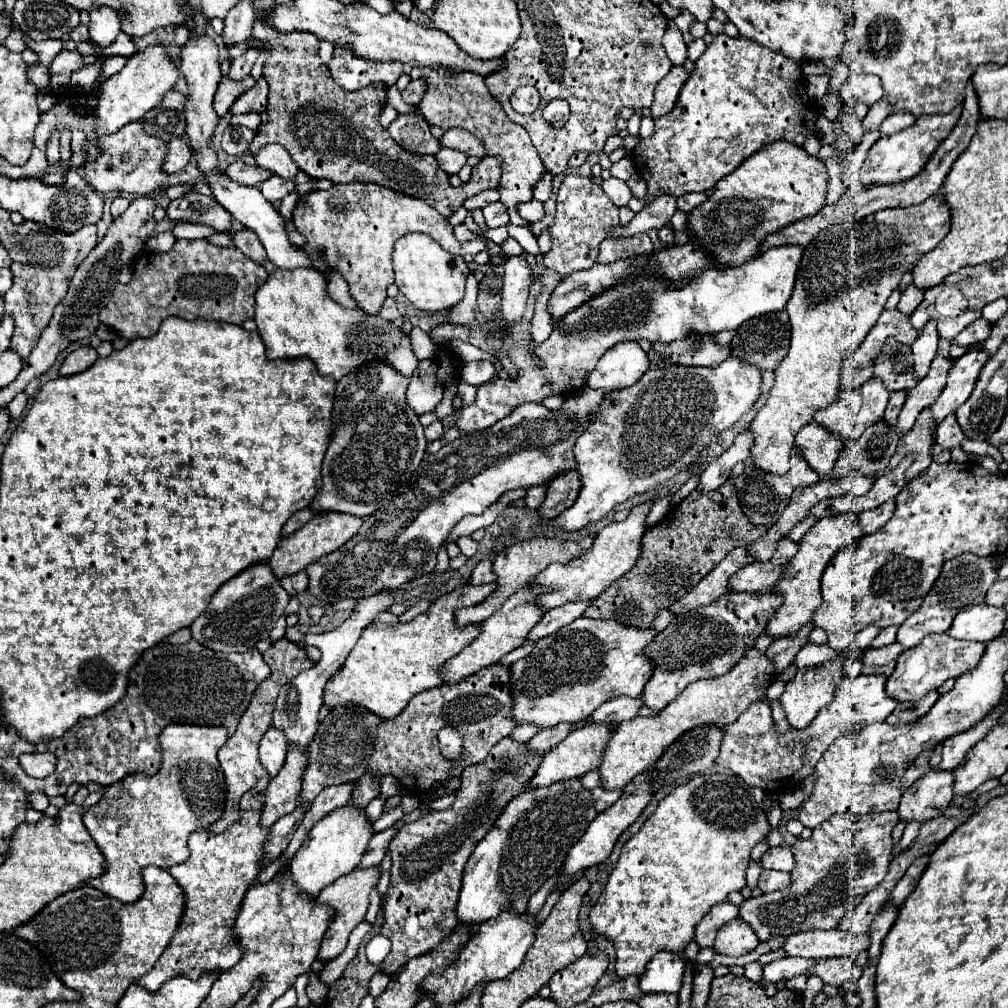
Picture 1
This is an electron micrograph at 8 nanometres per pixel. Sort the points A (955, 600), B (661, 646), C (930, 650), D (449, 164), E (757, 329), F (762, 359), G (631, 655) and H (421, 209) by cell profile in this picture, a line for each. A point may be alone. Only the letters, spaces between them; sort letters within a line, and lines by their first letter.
A
B
C
D
E F
G
H

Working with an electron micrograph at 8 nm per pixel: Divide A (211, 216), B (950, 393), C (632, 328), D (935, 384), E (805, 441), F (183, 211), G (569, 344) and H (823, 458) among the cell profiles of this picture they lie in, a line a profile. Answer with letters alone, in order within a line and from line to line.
A F
B
C G
D
E H

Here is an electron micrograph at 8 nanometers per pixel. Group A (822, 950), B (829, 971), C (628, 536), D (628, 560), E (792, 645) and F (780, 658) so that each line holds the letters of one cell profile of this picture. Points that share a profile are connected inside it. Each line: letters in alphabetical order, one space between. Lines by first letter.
A
B
C D
E F

